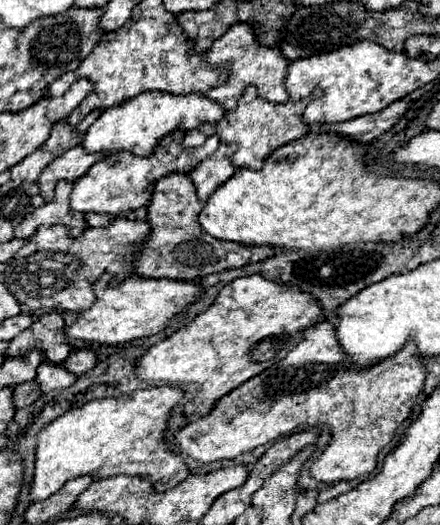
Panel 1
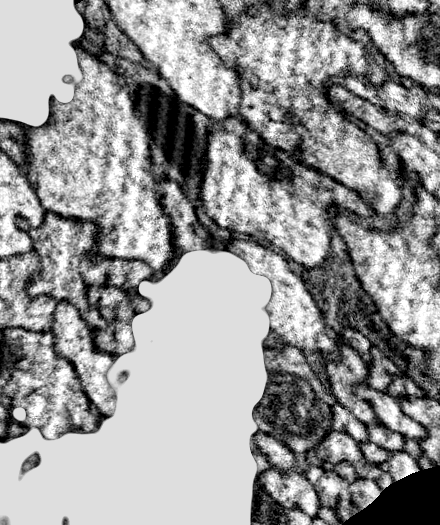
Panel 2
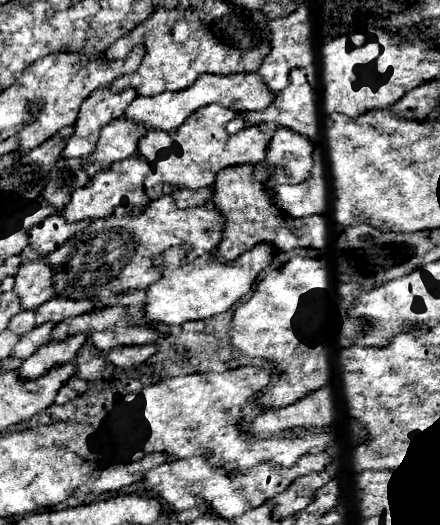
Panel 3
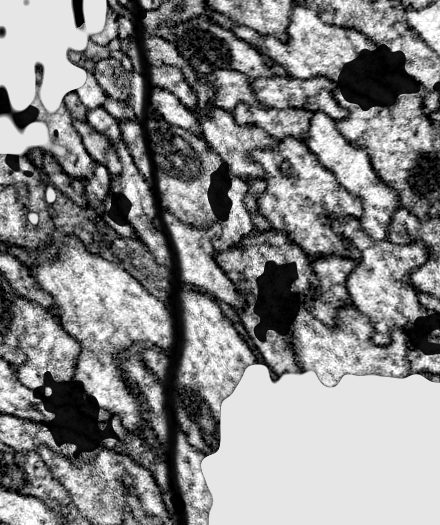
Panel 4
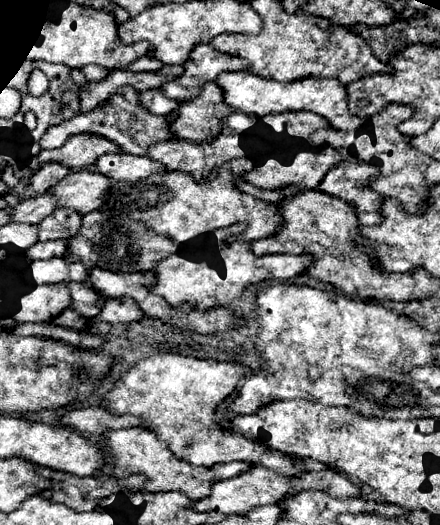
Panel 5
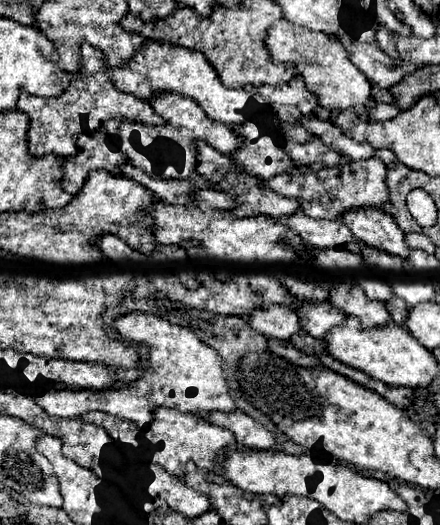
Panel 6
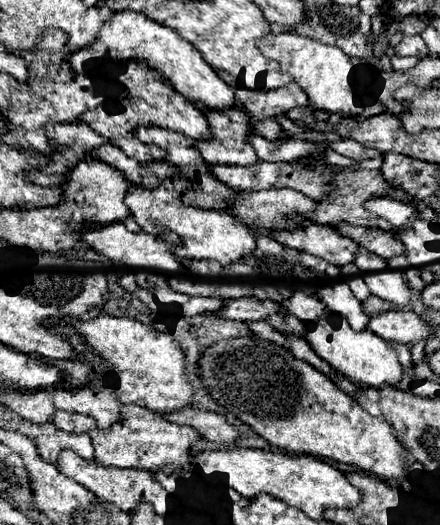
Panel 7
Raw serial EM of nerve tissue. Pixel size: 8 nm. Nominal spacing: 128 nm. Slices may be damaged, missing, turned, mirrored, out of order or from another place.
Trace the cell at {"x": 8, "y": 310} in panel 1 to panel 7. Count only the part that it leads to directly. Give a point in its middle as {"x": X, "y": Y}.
{"x": 320, "y": 241}

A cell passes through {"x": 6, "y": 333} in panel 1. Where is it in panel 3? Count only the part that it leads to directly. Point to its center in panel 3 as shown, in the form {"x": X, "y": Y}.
{"x": 57, "y": 309}

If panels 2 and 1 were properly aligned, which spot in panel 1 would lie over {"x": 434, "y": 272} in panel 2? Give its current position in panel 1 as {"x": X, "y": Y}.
{"x": 136, "y": 457}

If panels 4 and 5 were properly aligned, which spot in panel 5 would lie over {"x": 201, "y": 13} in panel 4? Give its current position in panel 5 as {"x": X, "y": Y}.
{"x": 52, "y": 77}

